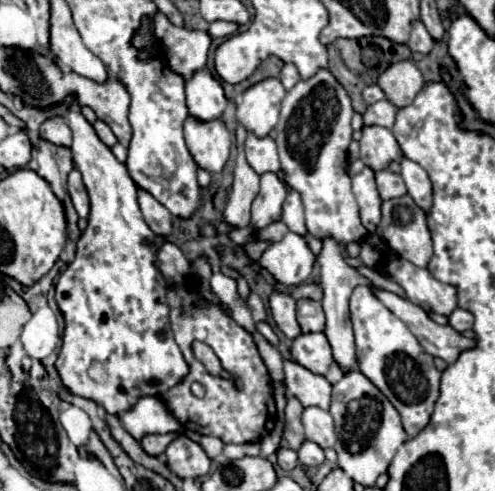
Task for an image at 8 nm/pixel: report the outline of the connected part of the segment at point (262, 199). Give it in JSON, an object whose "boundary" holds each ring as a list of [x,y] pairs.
{"boundary":[[[265,173],[261,177],[261,189],[251,205],[251,225],[263,229],[275,221],[281,221],[281,205],[285,201],[287,189],[275,173]]]}

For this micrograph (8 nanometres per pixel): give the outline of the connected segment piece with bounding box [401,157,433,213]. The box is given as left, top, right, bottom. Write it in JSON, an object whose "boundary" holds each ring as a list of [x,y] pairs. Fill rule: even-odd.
{"boundary":[[[403,157],[401,159],[401,177],[403,177],[403,181],[407,185],[407,191],[413,197],[413,201],[425,213],[429,213],[433,203],[431,203],[431,181],[429,181],[425,169],[421,165],[417,165],[415,161]]]}

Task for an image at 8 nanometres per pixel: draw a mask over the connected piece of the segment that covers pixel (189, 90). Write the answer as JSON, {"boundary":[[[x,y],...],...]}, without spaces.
{"boundary":[[[201,69],[185,83],[185,97],[189,115],[201,123],[221,119],[227,107],[221,83],[215,81],[207,69]]]}

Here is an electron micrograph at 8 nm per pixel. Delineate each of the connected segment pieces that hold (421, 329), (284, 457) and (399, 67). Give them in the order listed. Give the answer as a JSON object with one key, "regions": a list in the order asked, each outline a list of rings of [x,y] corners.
{"regions":[[[[373,289],[373,293],[409,327],[409,331],[417,337],[423,349],[433,357],[441,357],[451,365],[463,351],[475,347],[475,339],[461,335],[451,325],[437,325],[419,305],[383,289]]],[[[279,447],[277,449],[277,463],[281,469],[285,471],[291,471],[299,461],[297,461],[297,453],[293,449],[287,449],[287,447]]],[[[399,61],[381,73],[377,85],[395,107],[407,107],[425,85],[421,71],[413,61]]]]}

